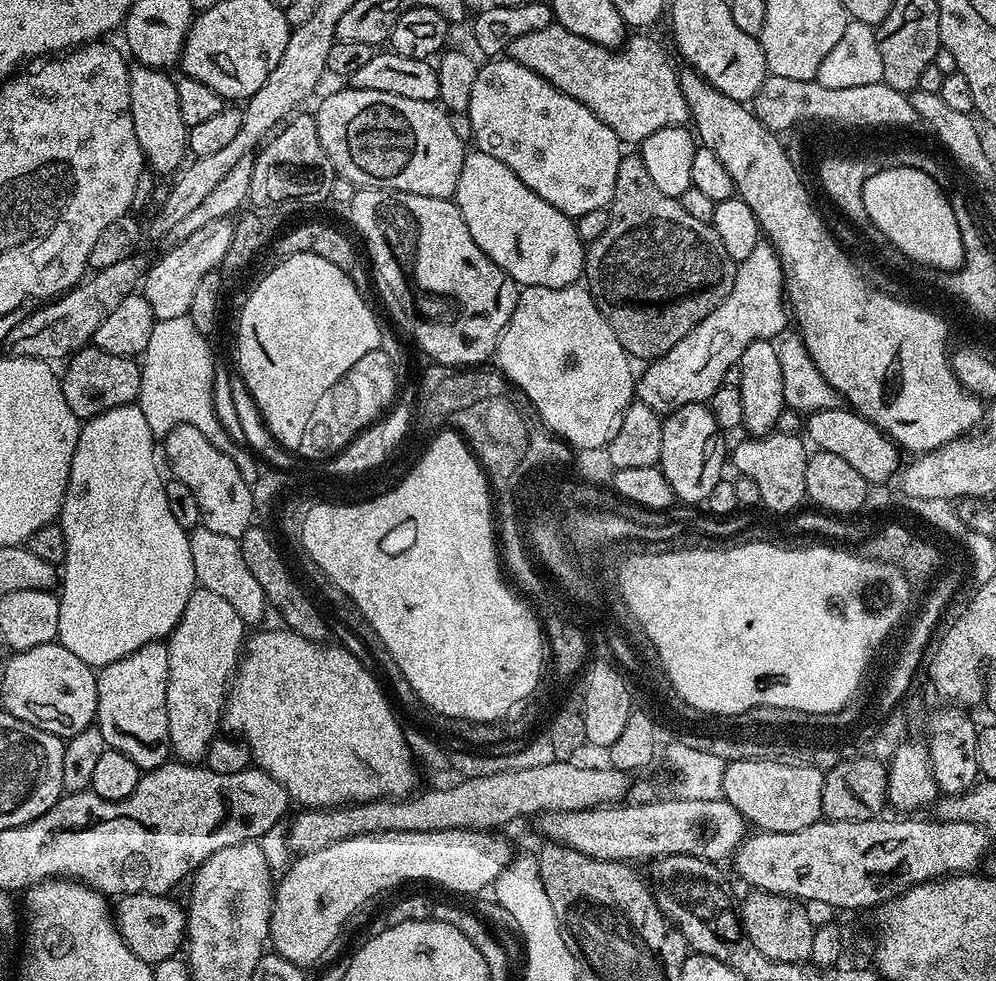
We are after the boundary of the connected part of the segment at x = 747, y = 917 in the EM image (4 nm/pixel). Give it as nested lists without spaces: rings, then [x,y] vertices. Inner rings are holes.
[[[752,890],[747,893],[744,905],[738,908],[738,919],[745,936],[766,954],[766,958],[774,958],[774,962],[798,962],[803,964],[811,961],[814,946],[814,924],[808,921],[808,912],[803,903],[790,896],[779,896],[773,892]]]

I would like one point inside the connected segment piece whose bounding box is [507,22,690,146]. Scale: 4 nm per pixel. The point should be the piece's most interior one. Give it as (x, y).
(635, 90)

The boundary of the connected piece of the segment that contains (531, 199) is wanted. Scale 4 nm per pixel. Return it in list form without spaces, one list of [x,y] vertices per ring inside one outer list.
[[[479,150],[469,151],[462,162],[462,174],[458,174],[454,199],[462,218],[466,218],[470,238],[478,242],[480,249],[504,276],[506,274],[510,279],[517,280],[517,285],[565,288],[584,276],[586,244],[580,239],[573,217],[534,194],[534,190],[530,190],[530,186],[526,186],[526,182],[522,182],[522,178],[518,178],[510,166],[498,162],[498,158],[490,158],[490,154]]]

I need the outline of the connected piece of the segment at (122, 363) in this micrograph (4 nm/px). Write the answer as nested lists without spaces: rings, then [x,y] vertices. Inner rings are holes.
[[[85,346],[67,357],[68,369],[60,385],[66,406],[83,422],[111,408],[131,404],[140,395],[140,364],[131,356],[110,354],[95,346]]]

